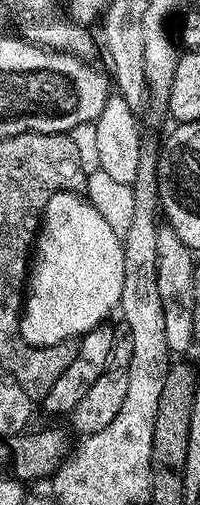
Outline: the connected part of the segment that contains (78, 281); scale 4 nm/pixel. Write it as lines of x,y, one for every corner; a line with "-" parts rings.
75,192
55,194
43,212
42,226
33,246
33,261
29,266
29,277
25,282
25,297
21,302
19,337
31,346
52,346
66,342
100,325
103,306
99,303
102,290
116,289
123,276
123,247
120,239
101,220
101,212
93,208
86,197

